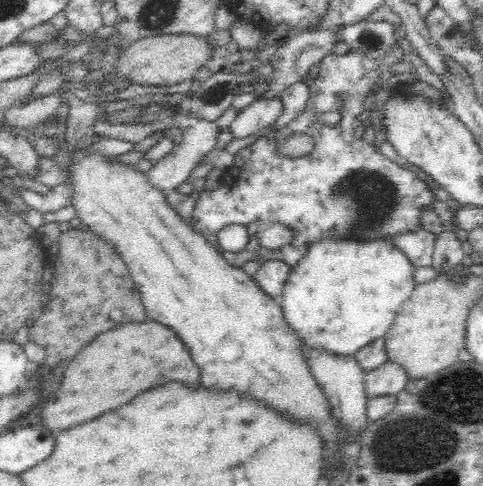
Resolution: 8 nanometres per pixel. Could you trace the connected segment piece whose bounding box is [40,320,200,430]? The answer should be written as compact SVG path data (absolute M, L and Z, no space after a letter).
M156 321L122 324L120 328L96 336L96 340L68 364L64 384L58 388L58 394L50 396L50 402L47 401L40 412L41 424L56 430L88 422L130 402L140 392L170 380L180 380L190 386L200 384L200 368L196 367L186 343L172 329Z

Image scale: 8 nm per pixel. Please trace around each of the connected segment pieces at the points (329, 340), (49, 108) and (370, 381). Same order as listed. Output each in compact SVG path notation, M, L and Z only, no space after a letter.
M328 237L310 244L306 254L291 267L281 296L282 313L288 326L308 347L324 349L334 355L354 355L373 340L384 337L392 326L398 309L410 298L415 287L414 265L391 238L378 237L360 241L350 237Z
M53 92L50 96L34 99L25 105L18 104L4 112L4 127L32 128L42 124L44 120L56 114L62 102L61 92Z
M384 362L378 369L370 370L364 376L366 398L397 395L408 381L408 373L400 367L400 364Z

